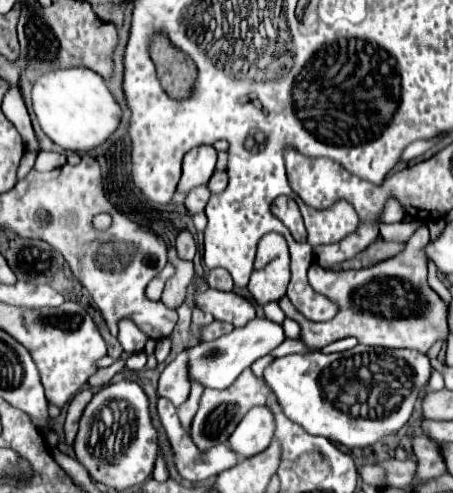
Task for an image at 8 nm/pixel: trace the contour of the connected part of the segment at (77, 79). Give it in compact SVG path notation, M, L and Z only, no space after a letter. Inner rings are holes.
M66 67L66 69L42 73L32 87L32 109L34 109L34 115L36 115L42 131L62 149L76 151L76 153L86 153L86 151L102 145L116 131L116 127L120 123L120 115L122 115L120 105L116 103L116 99L112 97L112 93L106 87L106 81L98 73L94 73L86 67Z

